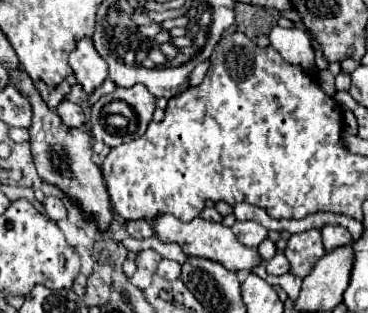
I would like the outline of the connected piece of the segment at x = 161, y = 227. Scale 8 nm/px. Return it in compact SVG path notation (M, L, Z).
M165 213L165 215L155 215L153 217L153 231L155 235L163 241L163 243L177 243L181 245L181 249L189 255L189 257L205 257L211 261L221 263L223 267L231 269L231 271L241 271L241 269L251 269L253 265L259 263L259 253L257 249L249 249L243 247L237 237L233 235L233 231L229 227L225 227L223 223L213 223L213 221L205 221L201 217L195 217L189 223L183 223L181 219Z

